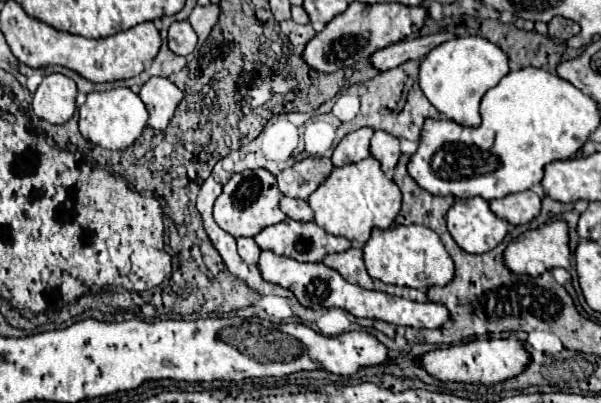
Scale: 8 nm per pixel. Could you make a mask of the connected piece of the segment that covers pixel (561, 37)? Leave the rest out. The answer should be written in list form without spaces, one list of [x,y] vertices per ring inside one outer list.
[[[554,17],[550,23],[548,23],[548,35],[552,39],[558,39],[558,41],[568,41],[570,37],[578,35],[580,33],[580,25],[570,21],[570,19],[564,19],[564,17]]]

